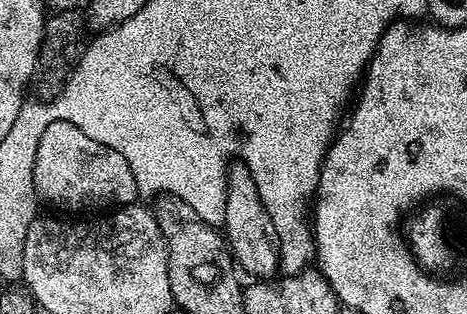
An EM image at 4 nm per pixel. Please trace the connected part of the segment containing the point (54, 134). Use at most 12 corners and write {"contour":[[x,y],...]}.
{"contour":[[69,122],[46,128],[34,189],[60,210],[137,201],[114,148]]}

